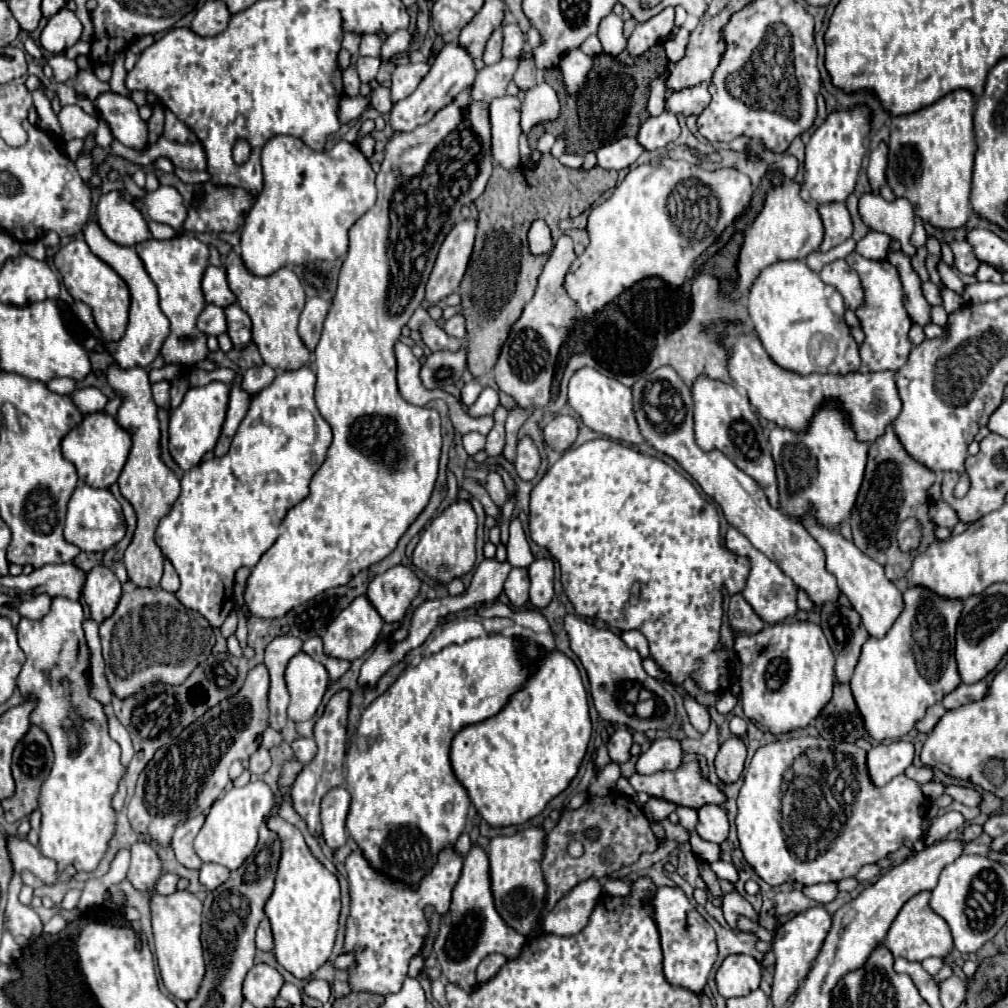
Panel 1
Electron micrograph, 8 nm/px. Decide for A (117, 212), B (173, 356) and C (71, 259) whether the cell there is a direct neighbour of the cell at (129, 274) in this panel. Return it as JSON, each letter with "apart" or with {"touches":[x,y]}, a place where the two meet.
{"A":{"touches":[108,237]},"B":{"touches":[157,296]},"C":{"touches":[120,278]}}

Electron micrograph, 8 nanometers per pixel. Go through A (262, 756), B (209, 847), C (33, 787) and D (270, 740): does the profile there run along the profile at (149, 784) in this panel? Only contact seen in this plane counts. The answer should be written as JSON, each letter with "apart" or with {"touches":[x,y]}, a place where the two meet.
{"A":{"touches":[253,752]},"B":{"touches":[214,801]},"C":"apart","D":{"touches":[262,734]}}

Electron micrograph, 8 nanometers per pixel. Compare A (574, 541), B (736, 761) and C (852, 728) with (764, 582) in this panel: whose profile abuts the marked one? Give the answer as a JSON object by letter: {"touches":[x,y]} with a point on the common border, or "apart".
{"A":{"touches":[744,556]},"B":"apart","C":"apart"}

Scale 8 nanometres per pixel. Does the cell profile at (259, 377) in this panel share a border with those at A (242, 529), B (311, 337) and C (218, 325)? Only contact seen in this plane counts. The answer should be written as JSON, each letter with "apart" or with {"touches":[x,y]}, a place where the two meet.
{"A":{"touches":[266,387]},"B":"apart","C":"apart"}

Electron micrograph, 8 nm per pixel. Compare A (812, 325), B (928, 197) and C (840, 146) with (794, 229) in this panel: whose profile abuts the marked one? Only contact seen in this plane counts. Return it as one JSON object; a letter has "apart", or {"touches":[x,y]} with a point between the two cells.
{"A":{"touches":[772,263]},"B":"apart","C":{"touches":[812,201]}}

